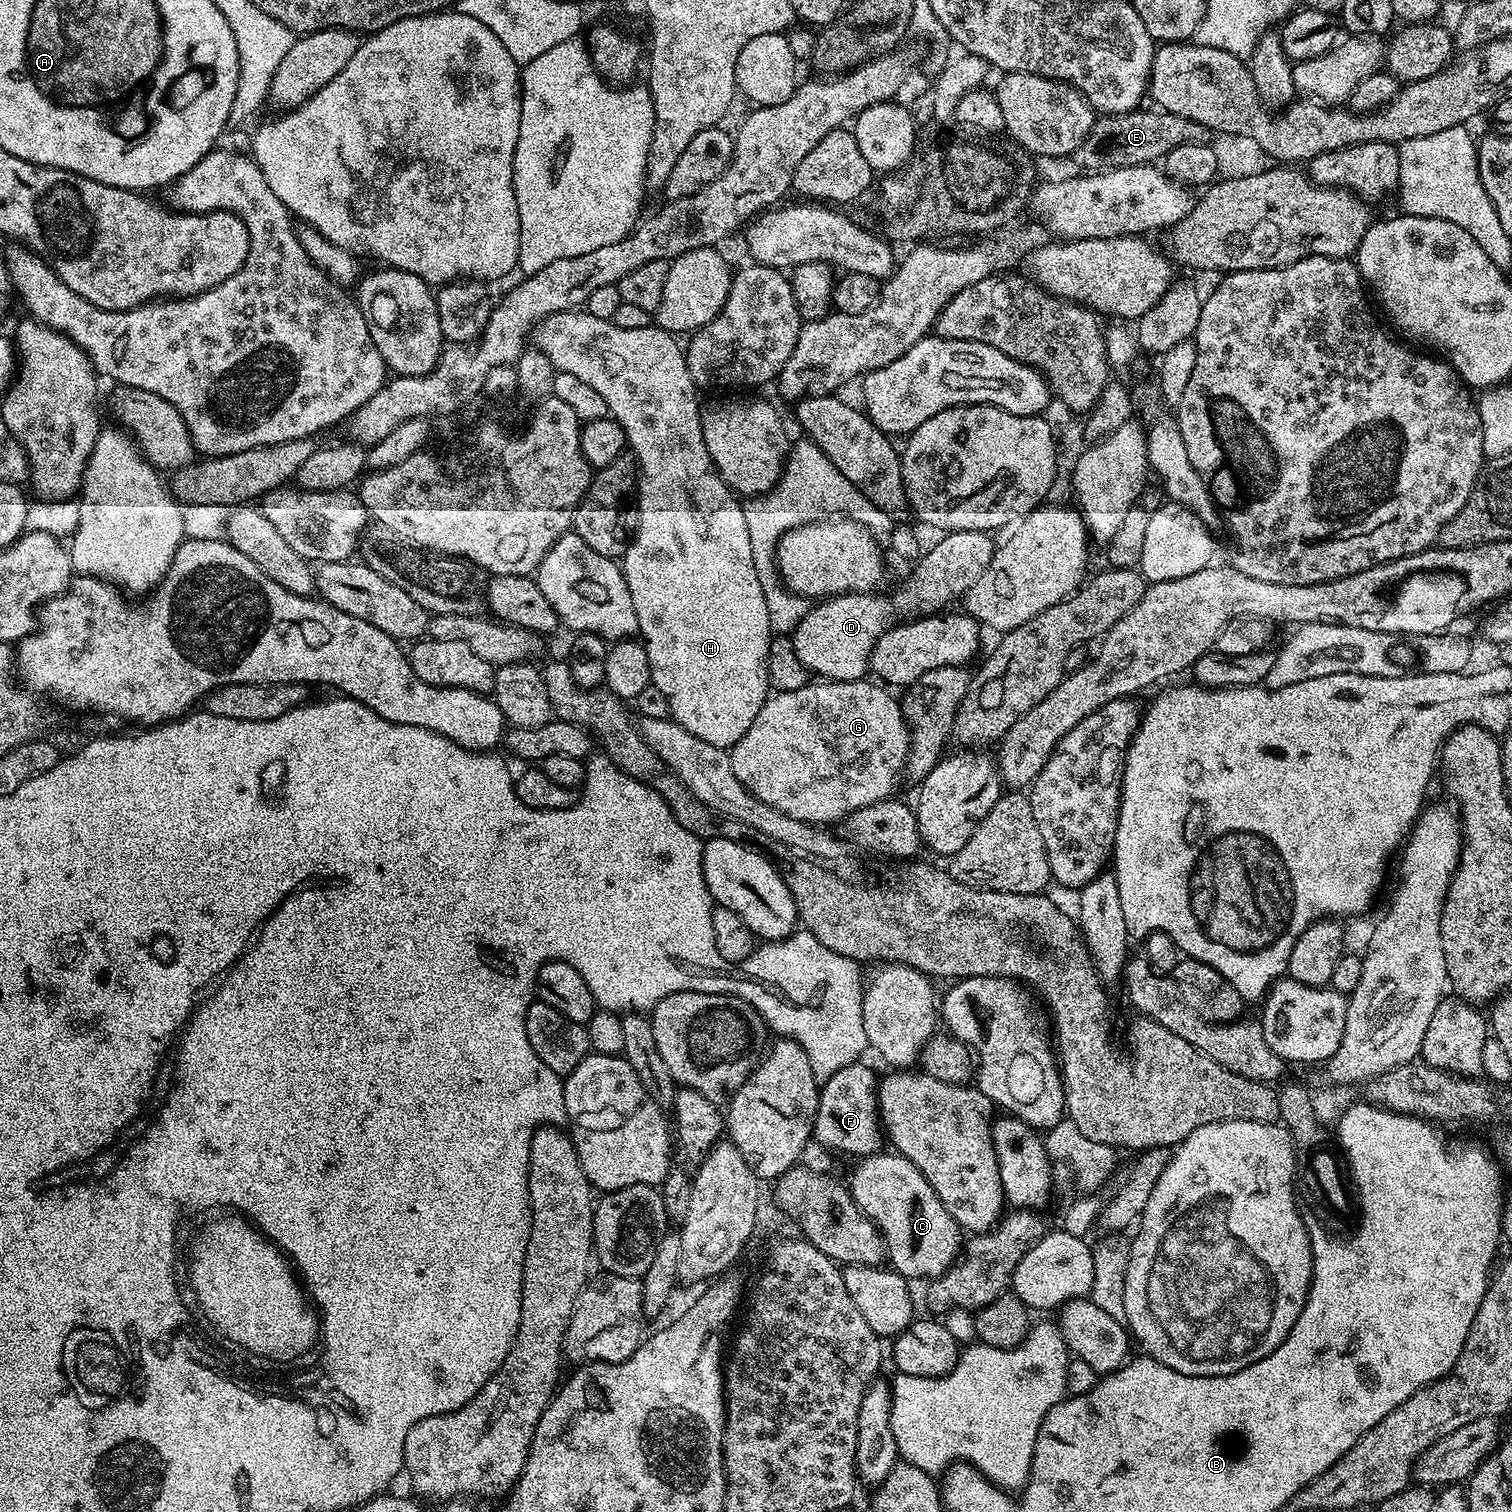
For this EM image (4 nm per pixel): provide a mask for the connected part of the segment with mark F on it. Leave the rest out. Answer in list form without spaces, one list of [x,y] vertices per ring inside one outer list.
[[[865,1062],[842,1066],[819,1085],[820,1097],[812,1140],[832,1152],[850,1152],[855,1158],[874,1156],[886,1148],[886,1137],[880,1123],[878,1075]]]

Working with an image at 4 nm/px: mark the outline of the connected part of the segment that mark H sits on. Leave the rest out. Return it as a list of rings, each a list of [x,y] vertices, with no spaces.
[[[577,310],[575,312],[559,312],[558,314],[550,314],[544,320],[540,321],[534,329],[534,340],[536,336],[535,351],[546,354],[546,358],[550,358],[550,362],[556,367],[557,372],[565,372],[566,374],[574,374],[574,378],[582,378],[582,382],[598,390],[598,394],[602,394],[602,398],[608,407],[608,415],[612,419],[617,420],[624,428],[624,433],[628,439],[628,448],[631,455],[636,458],[636,466],[638,469],[638,493],[640,492],[640,513],[637,514],[636,520],[640,525],[636,528],[636,533],[632,536],[632,541],[627,541],[624,554],[622,557],[622,567],[624,577],[626,578],[626,586],[630,586],[630,598],[634,602],[634,614],[638,614],[638,626],[640,627],[638,636],[643,641],[646,654],[650,658],[650,674],[652,675],[652,684],[658,686],[658,690],[662,690],[662,694],[666,694],[666,702],[670,702],[671,719],[681,724],[686,730],[690,730],[690,734],[694,734],[694,738],[702,738],[702,742],[710,742],[710,746],[718,746],[719,748],[728,750],[733,744],[736,744],[742,738],[742,734],[746,734],[746,730],[750,730],[750,722],[754,722],[754,718],[758,718],[758,710],[762,710],[765,700],[770,695],[770,685],[768,682],[768,655],[770,654],[770,642],[774,635],[770,626],[770,618],[768,617],[768,607],[766,606],[766,598],[762,594],[762,582],[758,578],[758,574],[754,570],[754,550],[750,550],[750,529],[746,527],[746,514],[744,513],[744,504],[738,499],[737,493],[729,488],[727,481],[720,476],[720,472],[716,469],[715,462],[711,460],[710,452],[707,450],[706,442],[703,440],[703,426],[701,424],[702,405],[698,395],[698,389],[694,378],[690,378],[690,370],[686,366],[686,358],[684,357],[685,349],[675,335],[667,332],[657,326],[650,328],[610,328],[609,321],[602,318],[594,318],[592,314],[585,310]]]

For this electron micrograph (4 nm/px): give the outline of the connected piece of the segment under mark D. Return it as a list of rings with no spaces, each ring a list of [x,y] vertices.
[[[950,532],[939,537],[941,540],[933,546],[932,549],[928,548],[927,551],[921,555],[920,559],[915,561],[912,572],[912,577],[909,578],[905,584],[900,584],[888,597],[880,596],[876,592],[846,592],[842,596],[829,596],[821,599],[819,602],[813,603],[808,609],[808,613],[802,618],[802,622],[798,622],[795,632],[791,633],[792,645],[798,654],[798,662],[802,662],[804,671],[811,674],[816,678],[823,678],[825,681],[829,680],[862,680],[869,675],[869,664],[871,662],[871,651],[874,650],[875,643],[888,628],[892,628],[897,624],[905,621],[911,621],[916,617],[926,617],[933,614],[940,614],[945,611],[949,606],[951,600],[959,601],[964,593],[970,590],[970,586],[974,586],[974,582],[978,582],[978,578],[982,578],[982,574],[986,570],[986,566],[990,566],[992,555],[996,553],[998,544],[997,541],[992,541],[993,537],[987,532]]]

